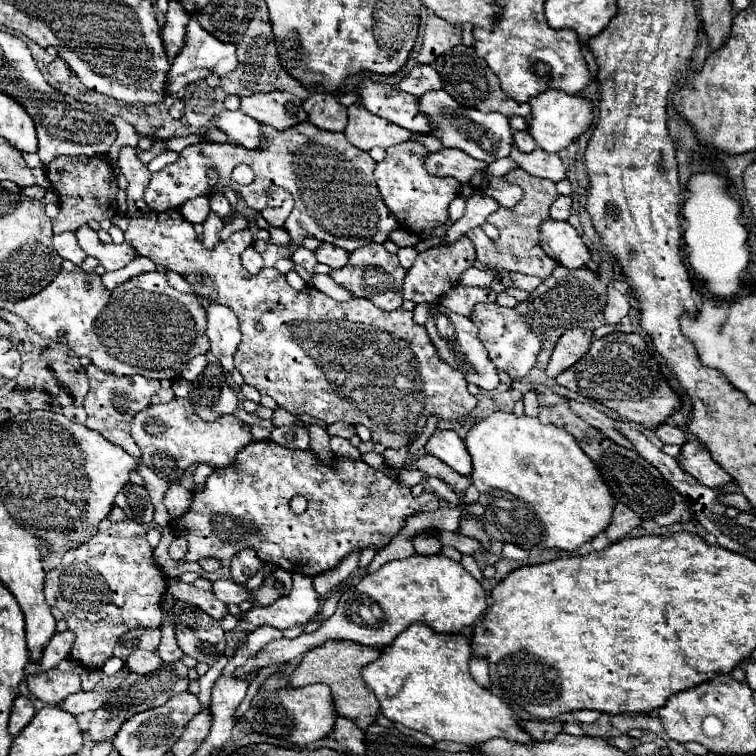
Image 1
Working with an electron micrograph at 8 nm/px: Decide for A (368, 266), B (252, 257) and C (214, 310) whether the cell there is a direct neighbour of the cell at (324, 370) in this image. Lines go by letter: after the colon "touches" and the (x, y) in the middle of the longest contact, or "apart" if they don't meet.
A: touches (376, 305)
B: touches (244, 266)
C: touches (237, 322)

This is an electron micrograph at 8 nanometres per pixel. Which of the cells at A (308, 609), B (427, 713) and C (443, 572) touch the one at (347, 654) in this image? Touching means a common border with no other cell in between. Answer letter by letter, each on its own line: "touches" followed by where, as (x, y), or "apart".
A: apart
B: touches (368, 685)
C: touches (340, 640)

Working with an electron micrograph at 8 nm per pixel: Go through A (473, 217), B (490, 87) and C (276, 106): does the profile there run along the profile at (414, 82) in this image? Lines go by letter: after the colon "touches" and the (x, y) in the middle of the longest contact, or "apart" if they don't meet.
A: apart
B: touches (438, 75)
C: apart

